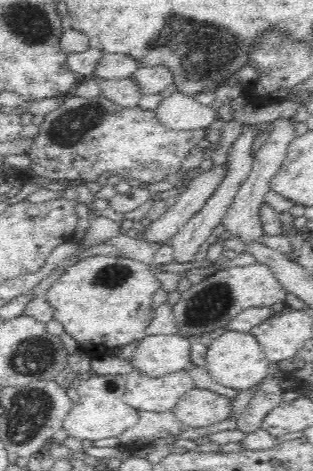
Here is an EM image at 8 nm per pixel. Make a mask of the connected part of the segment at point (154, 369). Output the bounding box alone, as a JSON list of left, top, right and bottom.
[133,333,192,378]

